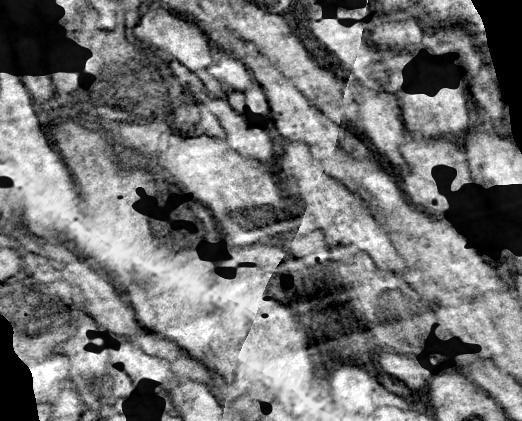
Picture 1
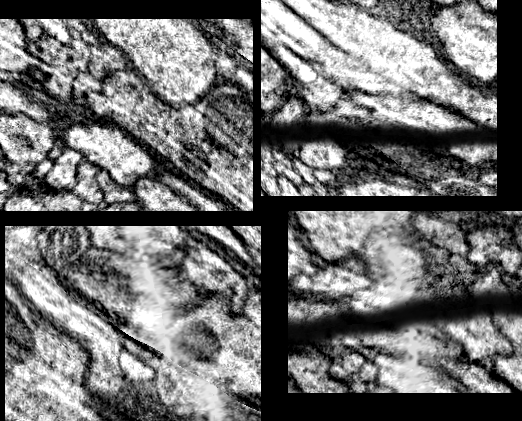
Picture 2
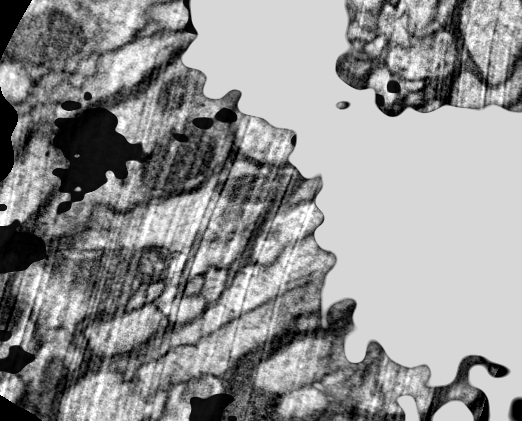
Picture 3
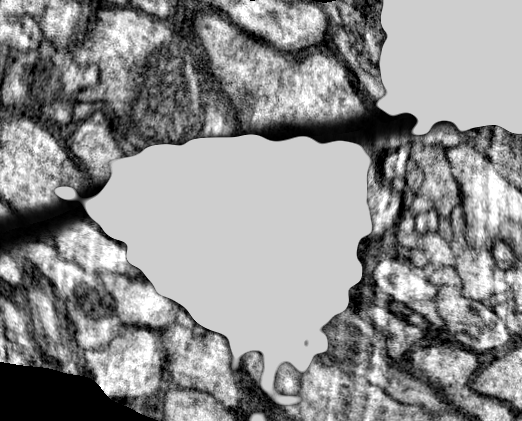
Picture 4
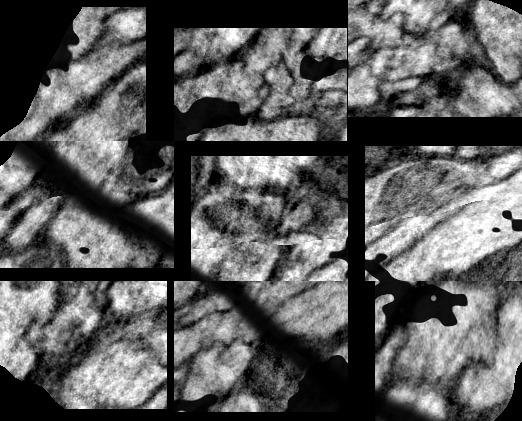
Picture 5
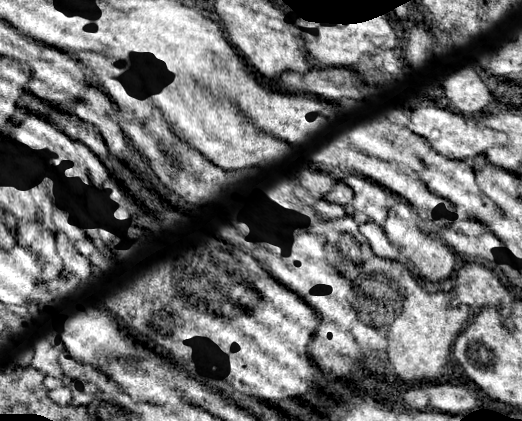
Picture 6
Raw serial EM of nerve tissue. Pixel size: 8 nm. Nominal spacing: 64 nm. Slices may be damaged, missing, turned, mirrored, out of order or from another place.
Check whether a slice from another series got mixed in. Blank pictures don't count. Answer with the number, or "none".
none

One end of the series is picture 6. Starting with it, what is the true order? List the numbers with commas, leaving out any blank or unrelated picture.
6, 2, 5, 3, 1, 4

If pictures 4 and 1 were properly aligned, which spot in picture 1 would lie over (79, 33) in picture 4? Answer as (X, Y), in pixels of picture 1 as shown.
(69, 11)

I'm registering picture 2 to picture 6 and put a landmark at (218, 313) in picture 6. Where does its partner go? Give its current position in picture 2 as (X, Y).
(235, 155)

